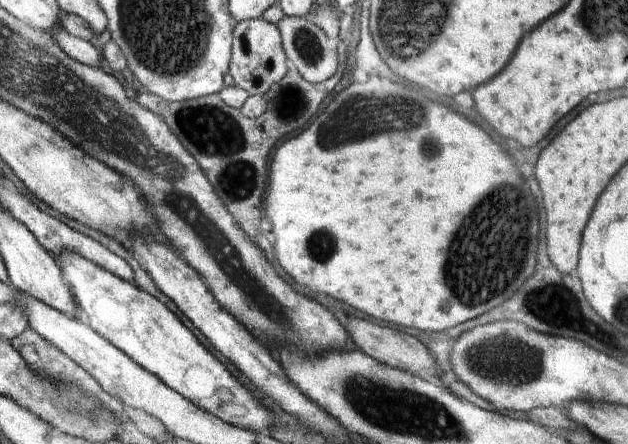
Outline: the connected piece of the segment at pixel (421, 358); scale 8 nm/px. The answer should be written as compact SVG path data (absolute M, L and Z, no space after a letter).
M346 315L347 335L351 337L351 341L355 343L355 347L361 352L373 357L385 365L389 364L391 367L397 367L425 379L425 381L434 381L438 379L439 365L435 361L435 357L431 355L431 351L421 343L416 337L408 333L398 332L390 327L381 327L377 323L372 323L355 315Z

